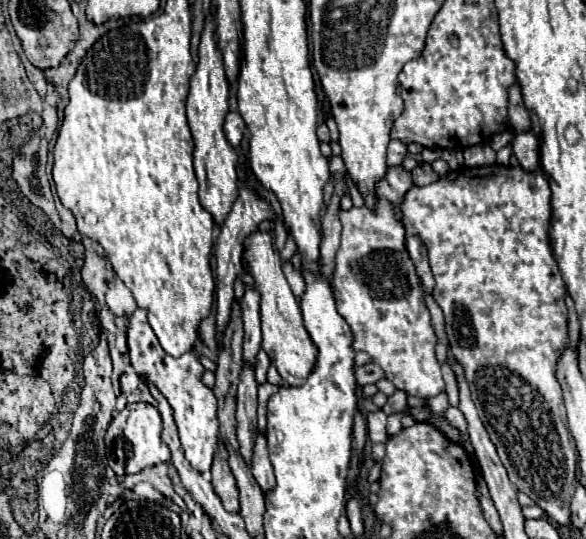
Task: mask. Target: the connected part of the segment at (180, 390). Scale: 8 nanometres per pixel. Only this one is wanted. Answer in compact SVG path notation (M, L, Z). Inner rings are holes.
M138 308L132 314L130 324L128 324L128 356L130 356L136 372L142 378L146 378L148 382L152 382L174 408L174 420L178 426L180 442L182 442L184 456L190 462L190 466L196 468L198 472L208 472L212 466L214 454L218 452L218 444L220 444L218 420L216 420L216 396L210 388L206 388L200 382L204 368L196 358L196 350L186 352L180 358L172 358L170 354L166 354L154 334L154 330L150 328L150 324L146 320L146 312Z

